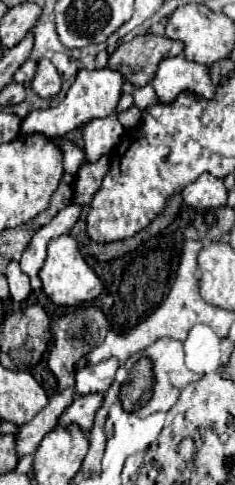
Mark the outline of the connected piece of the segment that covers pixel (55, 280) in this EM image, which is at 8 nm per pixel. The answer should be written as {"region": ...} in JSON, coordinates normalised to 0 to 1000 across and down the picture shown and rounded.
{"region":[[[268,482],[268,487],[209,495],[200,536],[166,561],[166,573],[183,577],[183,602],[251,631],[336,631],[353,623],[404,619],[438,602],[438,586],[430,586],[421,569],[362,540],[353,524],[336,520],[328,495],[294,482]]]}

